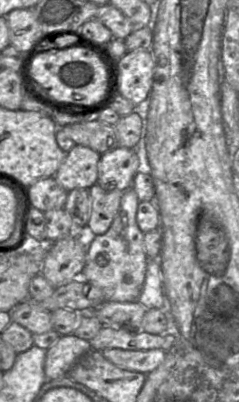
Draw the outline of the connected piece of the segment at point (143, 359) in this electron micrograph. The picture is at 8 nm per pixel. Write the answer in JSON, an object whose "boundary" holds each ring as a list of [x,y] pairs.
{"boundary":[[[109,348],[101,352],[107,360],[119,368],[144,374],[155,370],[164,361],[166,355],[166,351],[162,349],[123,350]]]}

